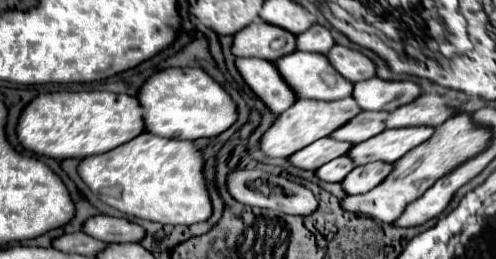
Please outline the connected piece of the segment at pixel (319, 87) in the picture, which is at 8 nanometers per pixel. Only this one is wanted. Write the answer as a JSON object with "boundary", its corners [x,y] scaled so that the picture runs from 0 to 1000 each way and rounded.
{"boundary":[[[595,197],[554,236],[567,266],[567,297],[583,313],[603,375],[631,375],[647,390],[671,390],[704,375],[712,320],[671,266],[655,205]]]}

